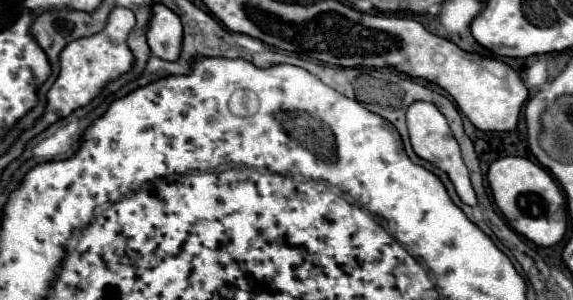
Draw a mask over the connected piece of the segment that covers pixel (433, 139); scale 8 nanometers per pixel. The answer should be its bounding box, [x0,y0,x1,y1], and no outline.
[406,101,476,205]

